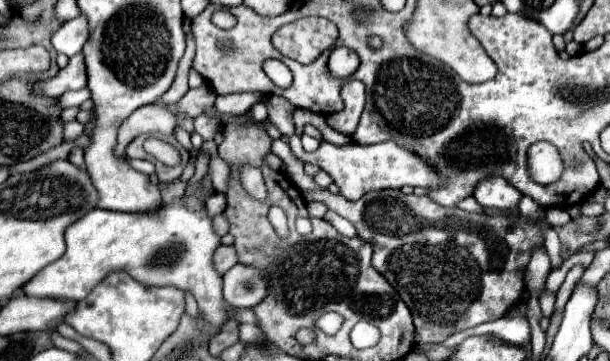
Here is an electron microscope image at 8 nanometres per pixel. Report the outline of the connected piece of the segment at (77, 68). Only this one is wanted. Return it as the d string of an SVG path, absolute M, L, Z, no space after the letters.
M80 52L80 54L70 58L68 66L62 68L58 72L58 76L54 76L48 82L40 82L36 86L36 92L52 96L52 98L58 98L58 96L62 96L68 90L86 88L86 80L88 80L88 76L86 76L86 66L84 66L84 54Z

